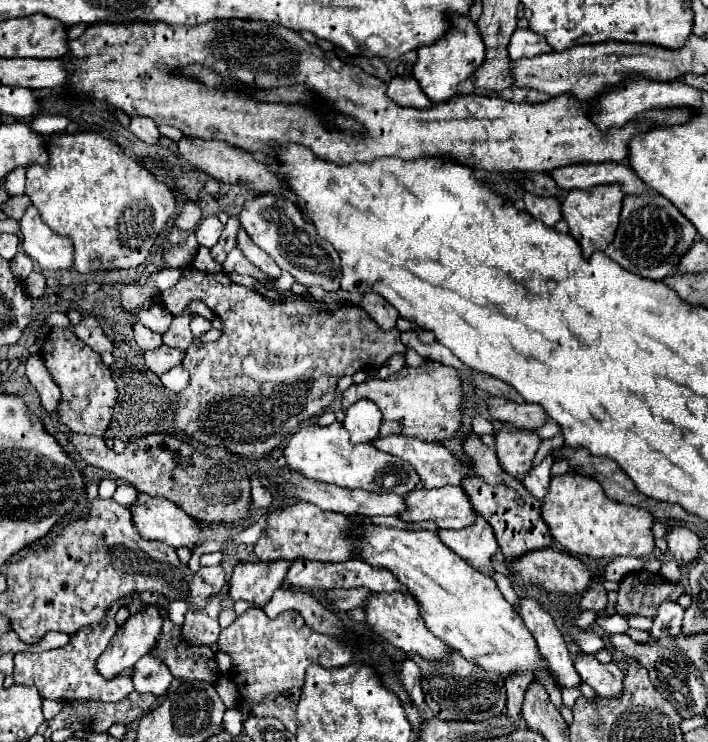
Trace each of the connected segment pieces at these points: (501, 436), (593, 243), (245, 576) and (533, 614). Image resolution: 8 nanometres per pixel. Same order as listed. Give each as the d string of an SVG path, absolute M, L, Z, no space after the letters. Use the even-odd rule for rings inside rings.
M510 422L496 434L496 454L508 474L522 478L528 474L532 458L540 446L540 436L532 430L520 430Z
M592 186L592 190L570 190L562 200L562 218L568 222L572 238L582 248L584 258L590 258L596 250L604 250L608 242L612 242L614 232L618 228L618 216L622 208L624 192L620 186Z
M288 560L278 562L246 562L238 564L228 580L228 596L236 600L252 602L258 608L264 608L272 598L274 590L284 582L290 568Z
M530 596L518 598L518 614L524 620L526 628L532 632L532 636L536 638L538 650L548 660L548 666L558 678L560 686L564 688L578 686L582 680L576 674L566 640L556 622L552 620L552 616Z

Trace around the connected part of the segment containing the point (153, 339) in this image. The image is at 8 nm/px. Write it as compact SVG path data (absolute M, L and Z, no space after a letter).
M134 326L134 338L136 338L136 344L142 348L142 350L156 350L162 346L162 334L156 334L144 326Z

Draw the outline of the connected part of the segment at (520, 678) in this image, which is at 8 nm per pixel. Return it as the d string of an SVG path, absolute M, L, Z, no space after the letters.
M530 672L524 674L514 674L506 680L506 692L508 692L508 702L506 702L506 716L510 722L520 720L520 710L524 702L524 692L526 688L534 682L534 676Z

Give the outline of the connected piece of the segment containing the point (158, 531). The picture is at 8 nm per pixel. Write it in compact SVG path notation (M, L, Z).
M138 494L138 502L132 504L130 510L138 532L146 540L158 540L174 548L186 546L190 550L204 542L200 524L166 498Z

